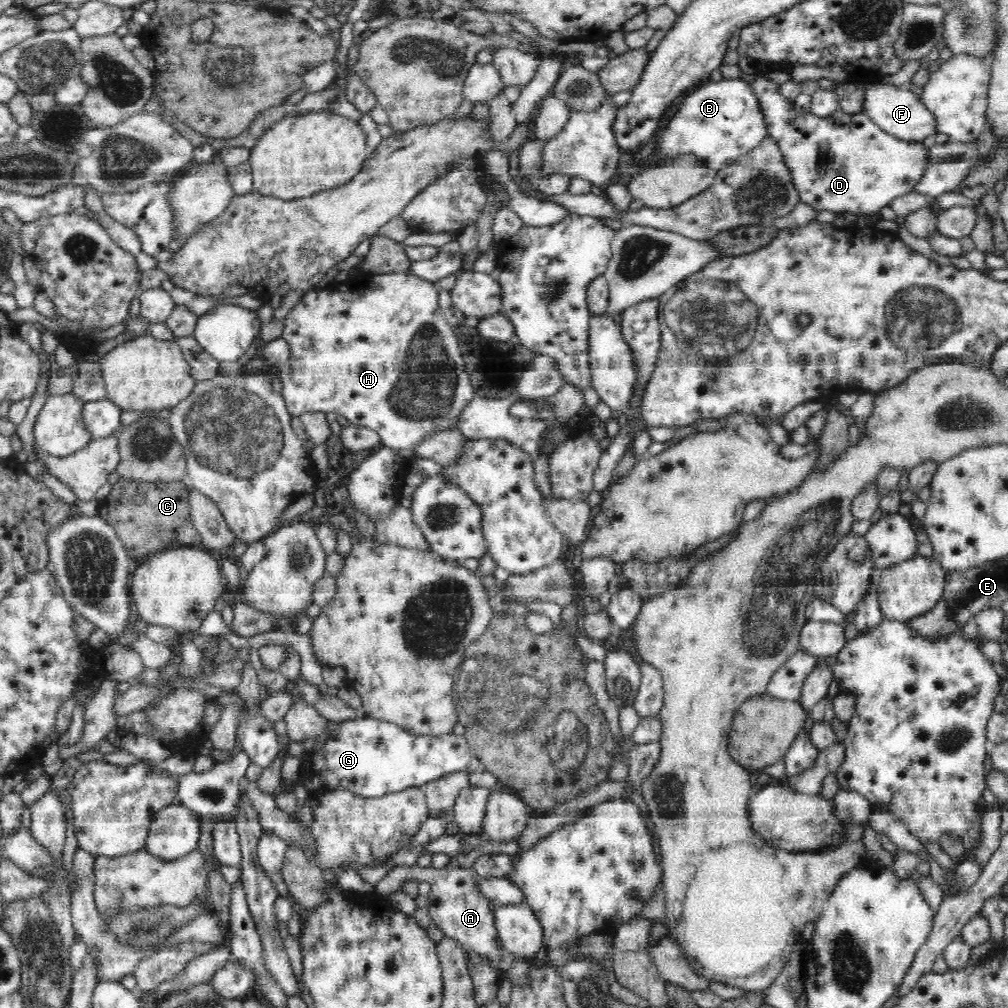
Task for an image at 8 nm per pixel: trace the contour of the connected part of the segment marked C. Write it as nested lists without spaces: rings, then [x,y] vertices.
[[[120,478],[106,496],[106,506],[100,508],[97,514],[114,528],[123,542],[131,559],[140,562],[162,551],[171,551],[180,547],[202,547],[201,534],[194,527],[190,513],[190,486],[182,481],[144,482]]]

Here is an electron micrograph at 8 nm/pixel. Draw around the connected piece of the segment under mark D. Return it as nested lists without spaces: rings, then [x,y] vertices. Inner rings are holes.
[[[757,70],[758,76],[751,83],[764,112],[767,134],[778,143],[783,163],[790,169],[795,188],[802,202],[812,208],[824,208],[830,212],[872,214],[894,199],[916,190],[916,184],[925,174],[928,163],[927,147],[920,143],[896,138],[880,128],[867,114],[848,114],[842,109],[825,117],[799,112],[794,101],[780,93],[780,85],[768,77],[769,71]]]

